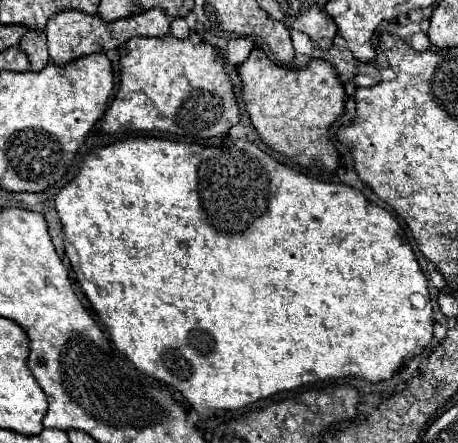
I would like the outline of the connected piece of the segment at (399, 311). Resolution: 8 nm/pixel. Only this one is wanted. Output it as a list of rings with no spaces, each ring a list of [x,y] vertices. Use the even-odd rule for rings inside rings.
[[[126,137],[126,139],[120,139],[118,143],[110,143],[110,145],[104,145],[104,147],[98,147],[94,149],[90,155],[86,155],[78,167],[78,175],[64,187],[60,189],[60,193],[56,195],[56,211],[60,215],[60,221],[62,221],[62,229],[64,229],[64,249],[68,253],[68,259],[70,259],[70,265],[72,269],[76,271],[76,277],[78,277],[78,283],[80,287],[84,289],[84,295],[88,297],[90,305],[94,307],[94,311],[98,313],[98,317],[104,321],[104,325],[108,327],[108,333],[114,341],[114,345],[146,375],[154,377],[154,379],[160,379],[162,383],[166,383],[168,387],[172,387],[174,391],[180,391],[182,397],[188,401],[190,407],[194,407],[198,413],[202,413],[204,417],[208,415],[214,415],[218,409],[224,409],[224,411],[234,411],[234,409],[240,409],[240,407],[246,407],[250,403],[256,403],[260,399],[266,399],[278,391],[290,391],[290,389],[296,389],[300,385],[308,385],[308,383],[314,383],[314,381],[320,381],[320,379],[340,379],[344,375],[354,375],[354,377],[360,377],[360,379],[366,379],[370,383],[378,383],[378,381],[384,381],[384,379],[390,379],[410,357],[416,357],[424,351],[424,347],[430,345],[432,341],[432,327],[434,327],[434,321],[432,321],[432,303],[430,303],[430,293],[428,293],[428,279],[424,279],[424,273],[416,261],[416,255],[402,231],[400,235],[400,225],[396,221],[396,217],[386,211],[384,207],[378,207],[376,203],[370,203],[358,189],[350,187],[350,185],[344,185],[344,183],[326,183],[326,181],[318,181],[318,179],[312,179],[312,177],[306,177],[304,173],[276,161],[272,155],[264,153],[258,145],[250,143],[248,139],[232,139],[230,143],[226,143],[226,147],[218,145],[218,147],[206,147],[206,145],[198,145],[198,143],[178,143],[178,141],[170,141],[170,139],[160,139],[160,137]],[[234,181],[240,181],[240,193],[242,197],[238,195],[238,187],[234,187]]]

